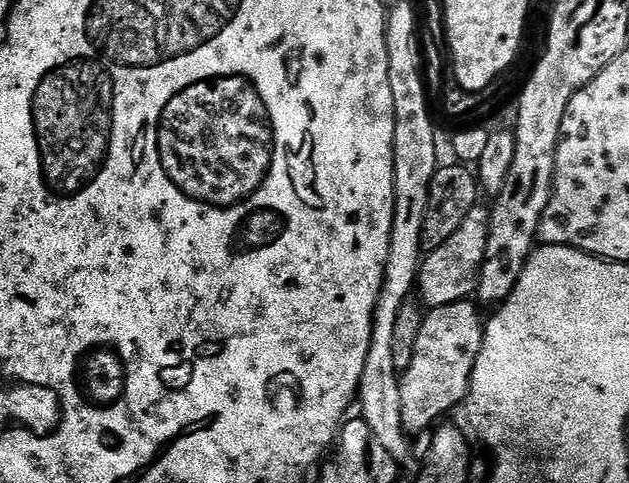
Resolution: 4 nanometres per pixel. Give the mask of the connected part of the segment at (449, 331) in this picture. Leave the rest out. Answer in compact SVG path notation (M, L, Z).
M464 300L437 306L424 313L421 336L417 336L417 344L413 348L413 360L409 364L409 368L402 371L399 380L403 429L412 435L419 434L422 430L430 431L436 423L443 420L438 420L438 418L445 417L458 402L460 405L466 399L471 388L473 368L477 364L477 356L481 352L485 329L485 318L484 315L479 315L478 308L480 309L474 301Z

